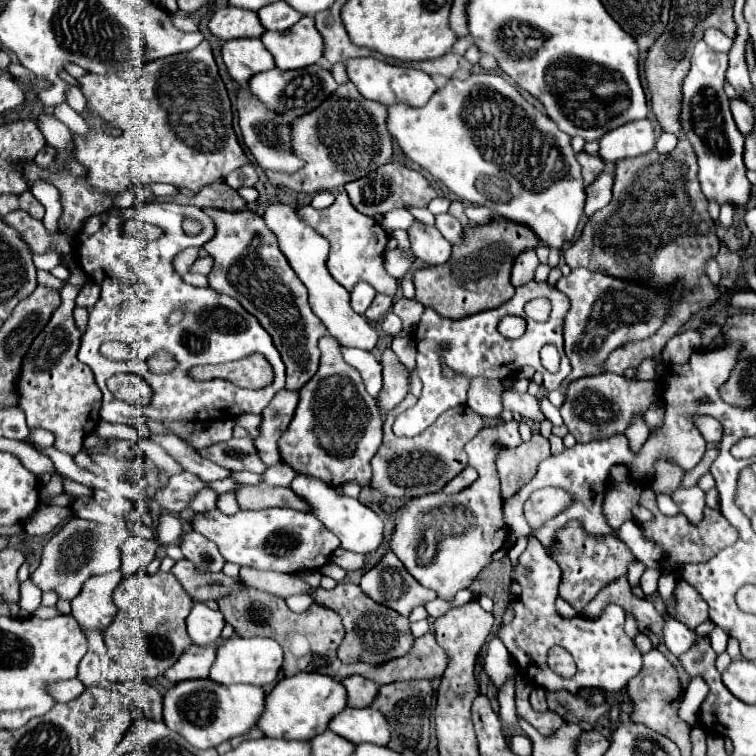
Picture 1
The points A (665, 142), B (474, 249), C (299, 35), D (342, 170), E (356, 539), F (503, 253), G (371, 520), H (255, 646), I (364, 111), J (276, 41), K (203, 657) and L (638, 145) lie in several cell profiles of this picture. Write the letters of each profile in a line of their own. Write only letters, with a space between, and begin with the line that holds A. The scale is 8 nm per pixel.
A
B F
C J
D I
E G
H
K
L

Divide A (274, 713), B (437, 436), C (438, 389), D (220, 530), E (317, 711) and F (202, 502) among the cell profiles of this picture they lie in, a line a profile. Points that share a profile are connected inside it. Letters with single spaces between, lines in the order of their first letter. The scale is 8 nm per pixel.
A E
B
C
D
F

